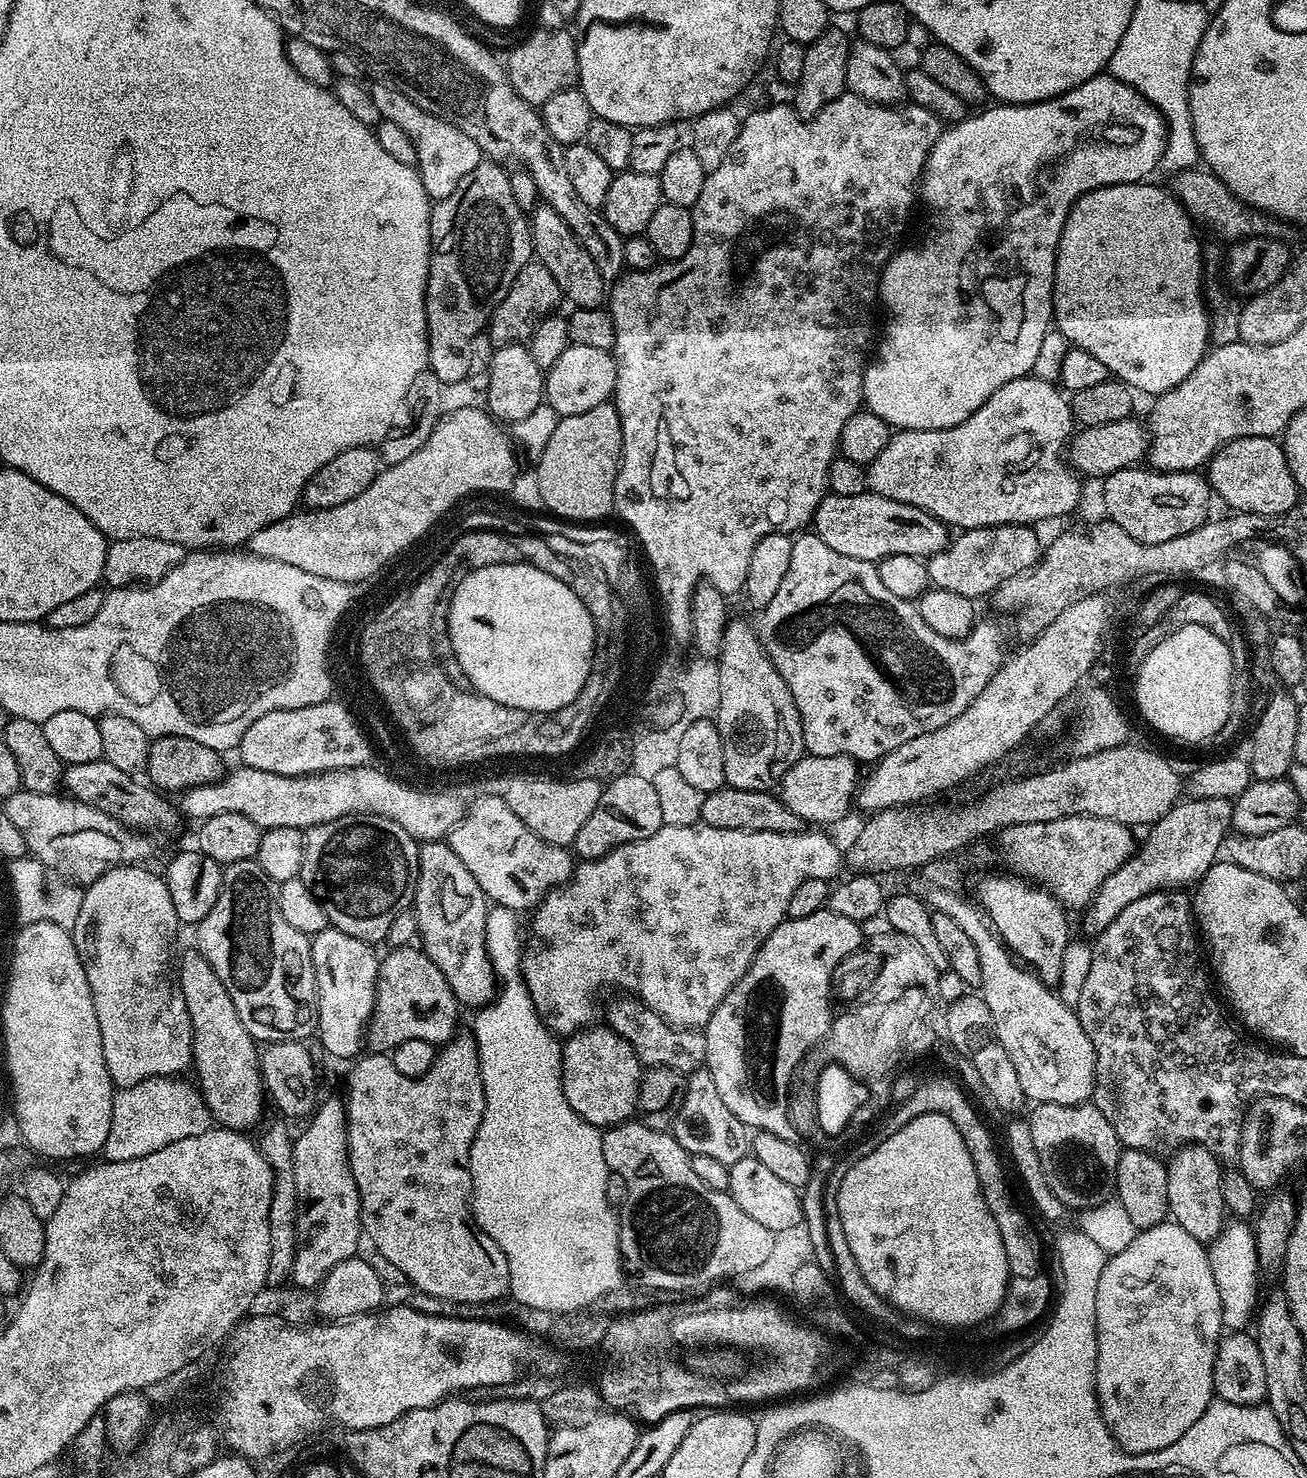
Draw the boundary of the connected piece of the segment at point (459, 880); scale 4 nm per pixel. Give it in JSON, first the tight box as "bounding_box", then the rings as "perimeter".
{"bounding_box":[414,840,498,1010],"perimeter":[[[429,840],[420,844],[420,855],[415,861],[414,895],[418,940],[422,951],[442,970],[457,1001],[469,1004],[472,1010],[491,1004],[498,991],[496,972],[486,950],[489,907],[482,886],[462,866],[462,858],[454,854],[447,842]]]}

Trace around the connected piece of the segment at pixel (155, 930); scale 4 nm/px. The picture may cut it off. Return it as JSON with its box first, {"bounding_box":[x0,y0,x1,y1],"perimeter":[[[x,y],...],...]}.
{"bounding_box":[70,864,193,1087],"perimeter":[[[123,864],[101,874],[93,884],[84,888],[82,910],[70,929],[78,958],[90,982],[98,1026],[102,1030],[102,1054],[113,1085],[128,1087],[150,1077],[179,1077],[193,1067],[192,1027],[186,1002],[168,977],[168,959],[176,940],[178,921],[174,902],[170,902],[168,881],[163,875],[155,876],[148,866]]]}

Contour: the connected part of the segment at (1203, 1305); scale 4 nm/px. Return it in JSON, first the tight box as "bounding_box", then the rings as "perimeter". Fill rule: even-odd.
{"bounding_box":[1096,1222,1223,1456],"perimeter":[[[1165,1222],[1137,1231],[1130,1246],[1107,1257],[1097,1288],[1096,1403],[1100,1405],[1102,1418],[1118,1447],[1133,1456],[1162,1450],[1178,1442],[1178,1438],[1182,1438],[1182,1434],[1186,1434],[1186,1430],[1190,1430],[1190,1426],[1194,1426],[1194,1422],[1202,1418],[1214,1399],[1214,1358],[1216,1347],[1222,1339],[1223,1322],[1222,1302],[1218,1298],[1218,1286],[1214,1283],[1214,1274],[1210,1270],[1207,1247],[1198,1238],[1194,1238],[1194,1234],[1186,1234],[1186,1230],[1182,1230],[1182,1226],[1175,1222]]]}

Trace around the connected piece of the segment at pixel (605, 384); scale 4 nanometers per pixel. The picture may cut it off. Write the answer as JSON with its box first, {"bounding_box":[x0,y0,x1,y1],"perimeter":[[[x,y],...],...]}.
{"bounding_box":[544,343,616,417],"perimeter":[[[569,343],[562,358],[558,358],[558,362],[547,369],[544,381],[547,407],[552,407],[557,417],[586,414],[586,410],[594,410],[594,406],[609,403],[615,390],[616,357],[609,349],[598,346]]]}

